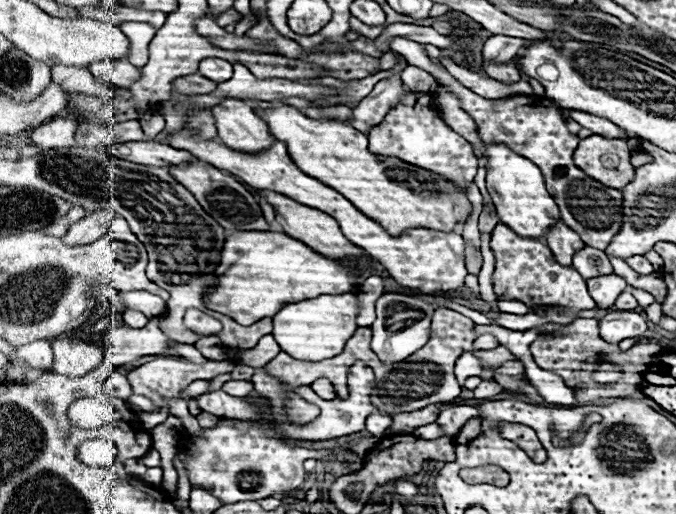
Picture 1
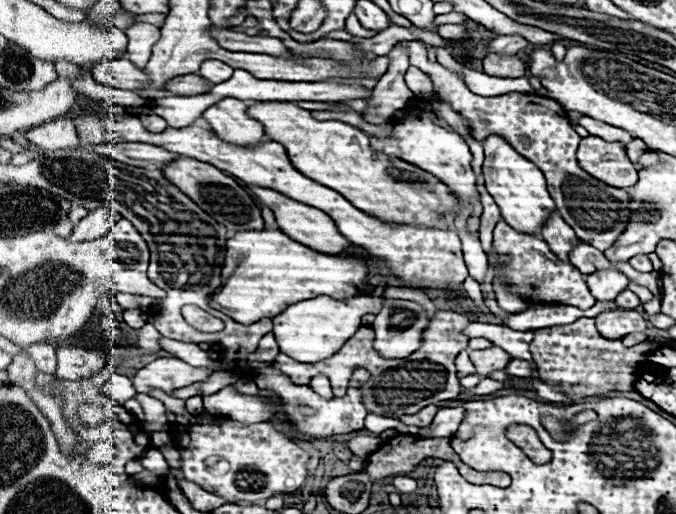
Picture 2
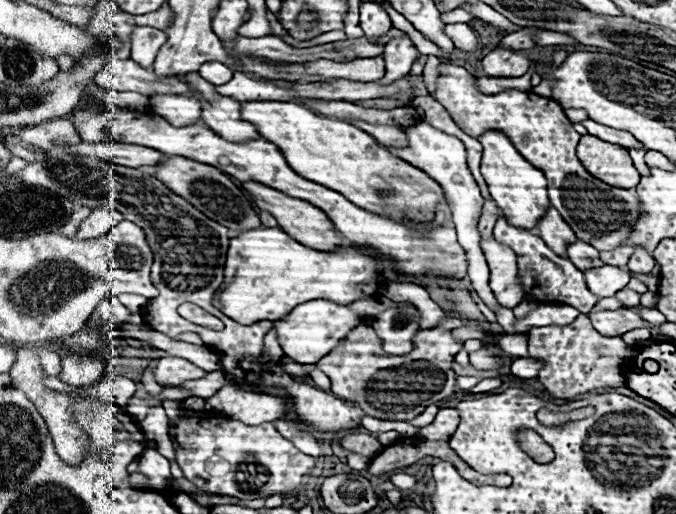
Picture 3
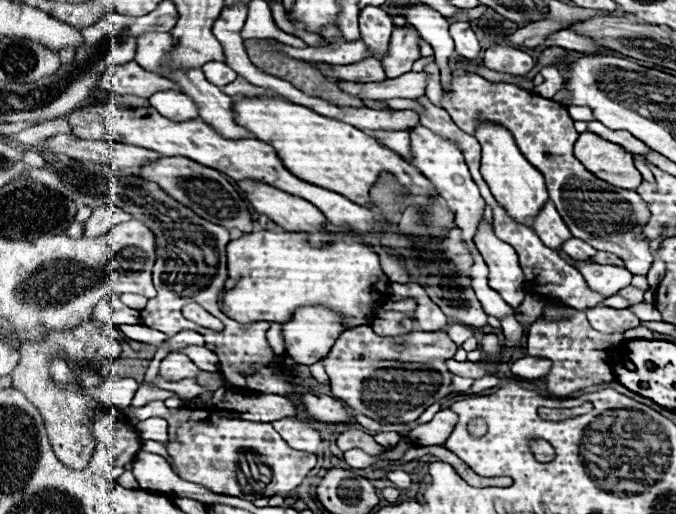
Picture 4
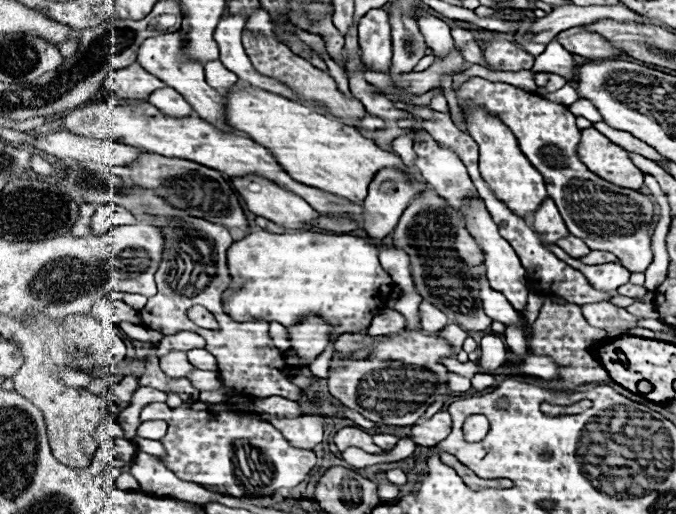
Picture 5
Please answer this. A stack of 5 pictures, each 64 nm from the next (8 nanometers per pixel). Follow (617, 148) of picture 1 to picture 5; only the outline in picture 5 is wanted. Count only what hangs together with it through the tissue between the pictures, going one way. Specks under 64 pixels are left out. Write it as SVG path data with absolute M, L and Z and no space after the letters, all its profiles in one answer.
M594 128L582 130L578 158L586 164L590 172L598 174L610 184L632 190L638 190L644 184L644 174L632 164L628 152L606 140L606 136L602 136Z

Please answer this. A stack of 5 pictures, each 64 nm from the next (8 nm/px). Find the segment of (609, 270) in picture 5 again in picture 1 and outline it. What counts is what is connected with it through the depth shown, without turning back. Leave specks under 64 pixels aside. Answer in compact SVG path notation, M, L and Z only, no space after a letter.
M608 274L608 276L598 276L588 280L588 292L596 302L596 308L608 310L614 306L614 300L622 294L622 290L626 290L626 282L624 278L616 276L616 274Z

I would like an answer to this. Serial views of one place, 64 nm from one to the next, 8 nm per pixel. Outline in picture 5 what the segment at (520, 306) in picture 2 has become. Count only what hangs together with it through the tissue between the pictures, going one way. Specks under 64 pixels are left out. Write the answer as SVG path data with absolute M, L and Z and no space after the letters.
M476 204L476 206L466 206L462 208L462 214L466 216L468 222L468 232L474 236L474 240L478 240L478 246L482 248L486 260L486 274L488 274L488 282L494 290L502 292L506 296L506 300L520 312L526 306L526 296L528 296L528 280L526 280L526 270L522 268L516 252L512 250L512 246L498 234L498 226L492 222L488 210L484 204Z

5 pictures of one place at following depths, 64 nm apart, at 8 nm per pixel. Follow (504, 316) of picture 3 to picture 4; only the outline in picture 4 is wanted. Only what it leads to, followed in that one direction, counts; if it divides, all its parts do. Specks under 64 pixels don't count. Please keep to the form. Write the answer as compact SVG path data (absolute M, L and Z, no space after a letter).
M506 316L506 318L502 318L500 322L502 322L502 332L504 332L506 340L512 340L512 342L520 344L522 338L524 338L524 330L522 330L522 326L516 322L516 318L514 318L514 316Z

